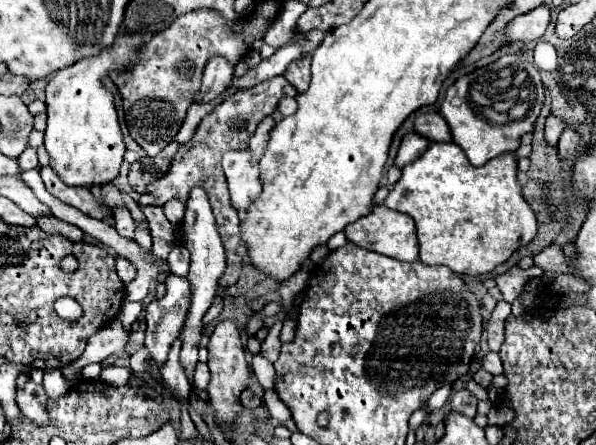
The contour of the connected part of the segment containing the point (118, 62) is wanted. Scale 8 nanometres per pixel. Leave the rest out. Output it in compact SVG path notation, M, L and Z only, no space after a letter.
M126 33L116 37L114 45L108 47L98 57L88 57L72 67L66 67L48 81L46 87L46 107L48 107L48 127L44 147L50 155L50 167L58 177L70 185L94 187L110 183L124 161L124 141L118 125L112 95L102 87L102 79L112 71L124 71L134 65L138 47L142 45L140 33Z

